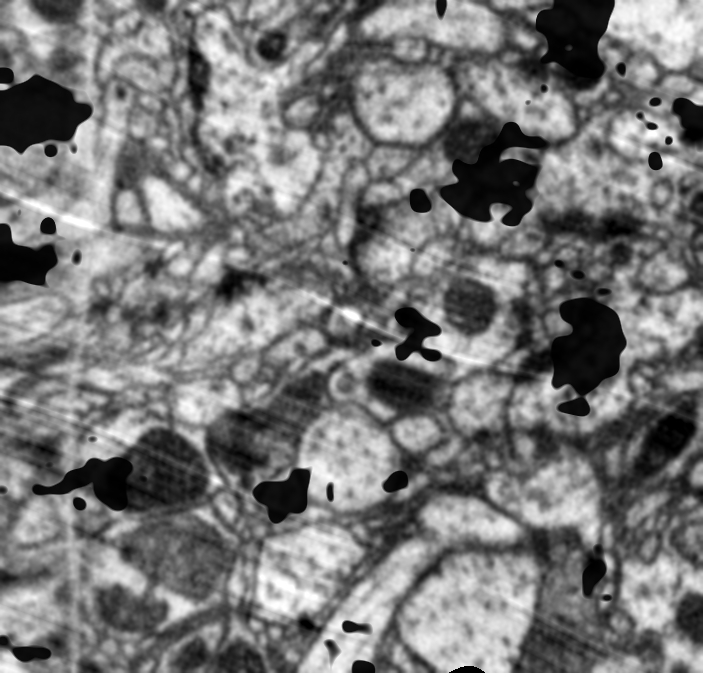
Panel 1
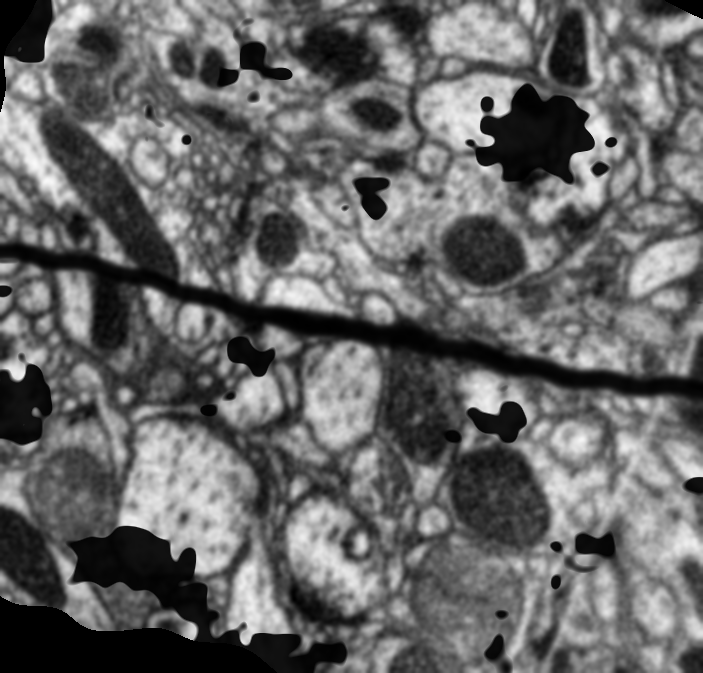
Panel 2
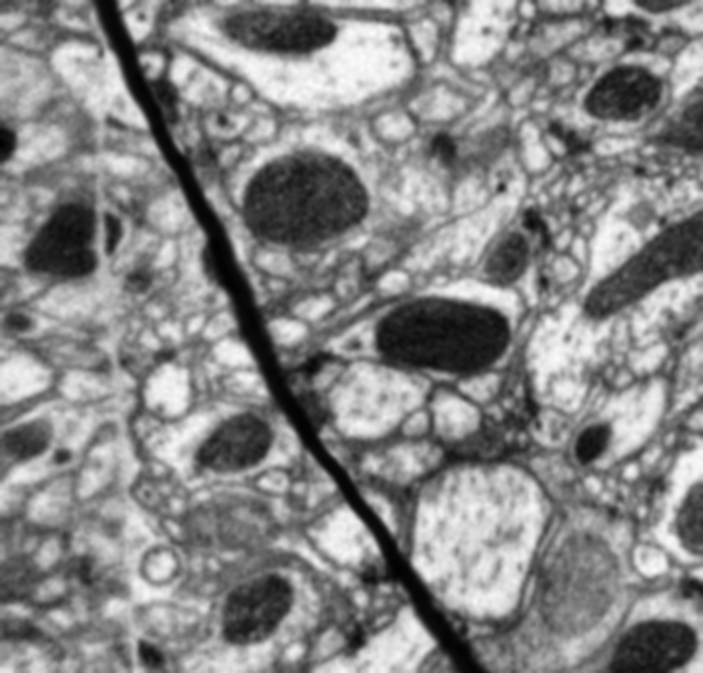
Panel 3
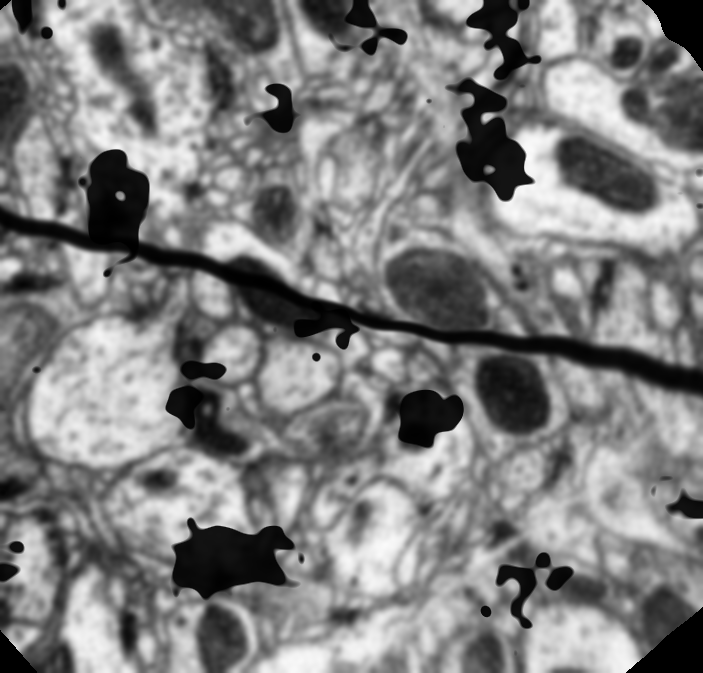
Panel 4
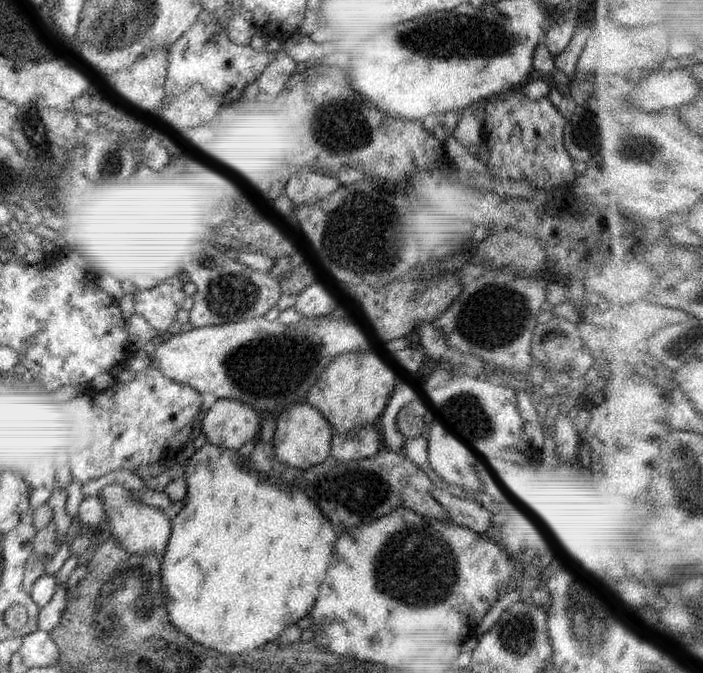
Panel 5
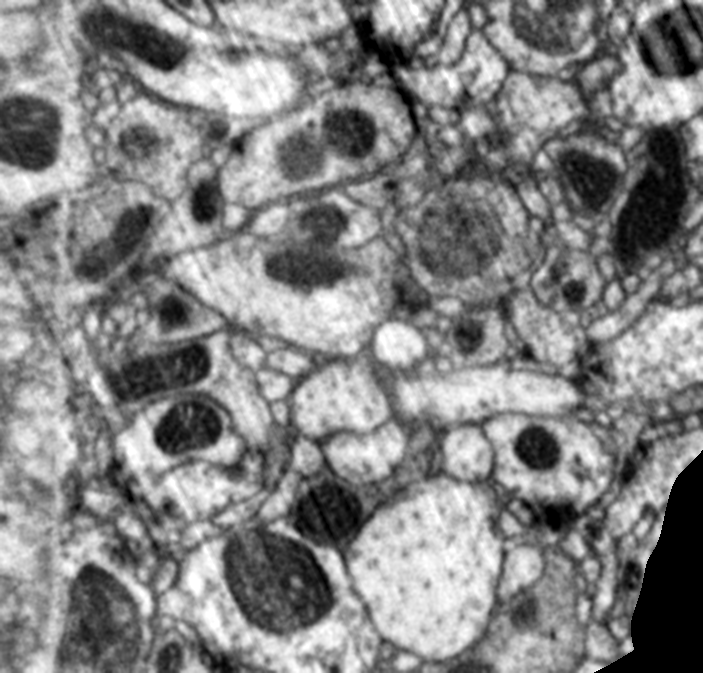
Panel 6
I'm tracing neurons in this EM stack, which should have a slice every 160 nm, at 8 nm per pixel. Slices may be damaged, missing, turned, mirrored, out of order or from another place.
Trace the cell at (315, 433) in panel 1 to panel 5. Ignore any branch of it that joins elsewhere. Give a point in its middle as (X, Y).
(354, 389)

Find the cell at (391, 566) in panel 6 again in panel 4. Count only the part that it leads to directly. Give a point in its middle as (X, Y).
(104, 395)

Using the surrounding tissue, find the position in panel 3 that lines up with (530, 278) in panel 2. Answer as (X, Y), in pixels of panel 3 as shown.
(232, 220)

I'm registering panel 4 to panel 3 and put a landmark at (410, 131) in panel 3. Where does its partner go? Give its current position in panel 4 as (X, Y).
(416, 198)

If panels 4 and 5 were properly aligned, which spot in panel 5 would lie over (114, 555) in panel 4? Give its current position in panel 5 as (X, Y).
(386, 672)

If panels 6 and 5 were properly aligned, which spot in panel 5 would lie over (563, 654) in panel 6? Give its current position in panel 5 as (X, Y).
(87, 637)

